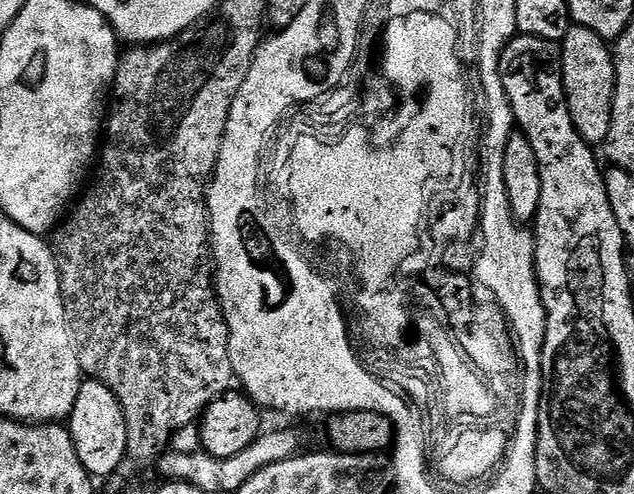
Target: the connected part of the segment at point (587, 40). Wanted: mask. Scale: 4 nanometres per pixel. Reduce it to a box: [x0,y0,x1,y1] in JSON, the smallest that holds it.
[560,23,614,146]

